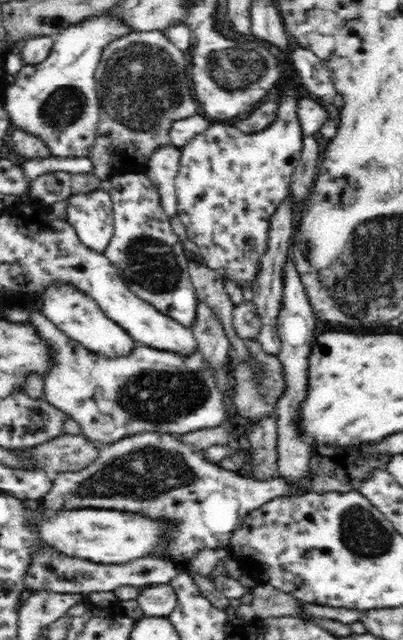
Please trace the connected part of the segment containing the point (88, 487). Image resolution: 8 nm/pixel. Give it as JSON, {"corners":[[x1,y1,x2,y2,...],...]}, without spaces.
{"corners":[[143,433,124,437,104,447,100,457,94,463,76,470,62,470,49,474,50,487,41,495,35,504,38,516,41,519,52,519,54,515,68,511,87,510,92,508,116,508,117,510,140,510,150,515,164,514,168,518,179,520,179,529,176,531,173,555,168,560,180,564,196,555,198,549,204,547,227,547,231,531,240,524,243,517,263,503,276,496,300,494,300,491,312,490,316,472,308,469,302,479,290,478,284,474,277,474,268,478,252,480,242,479,227,471,222,471,217,464,204,460,201,451,196,452,192,446,182,445,171,434]]}

